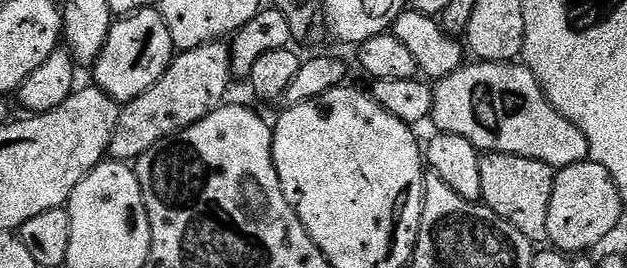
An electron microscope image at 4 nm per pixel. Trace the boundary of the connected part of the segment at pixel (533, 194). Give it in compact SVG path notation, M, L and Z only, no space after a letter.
M492 151L480 154L479 164L481 165L482 202L485 206L493 209L497 217L509 221L513 229L525 233L525 237L533 245L546 244L549 201L553 197L556 168L529 157L517 157L509 153L493 153Z

